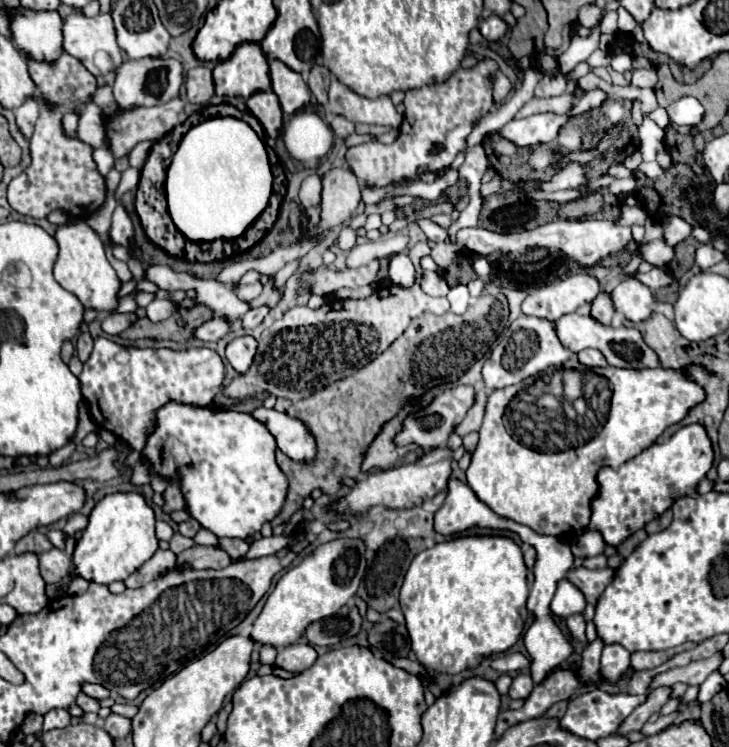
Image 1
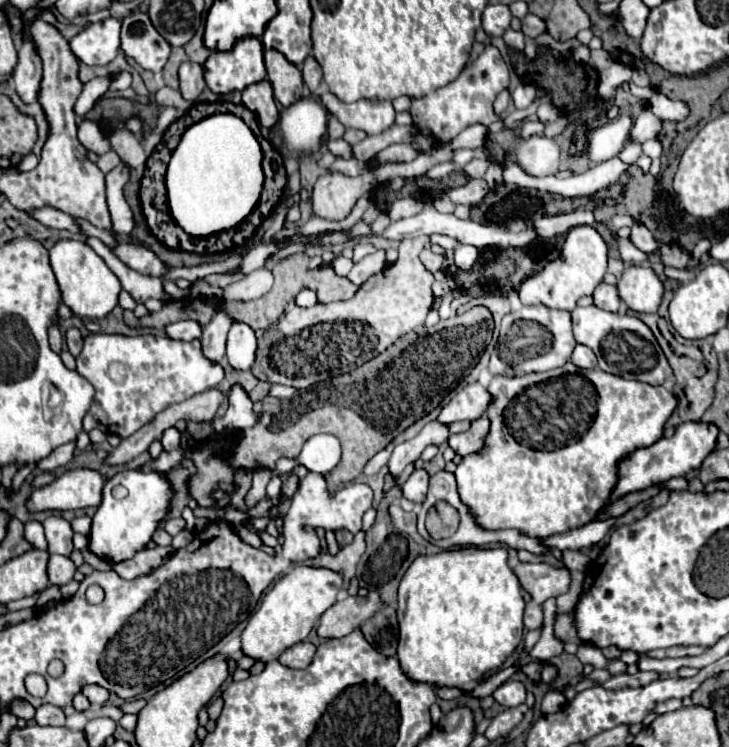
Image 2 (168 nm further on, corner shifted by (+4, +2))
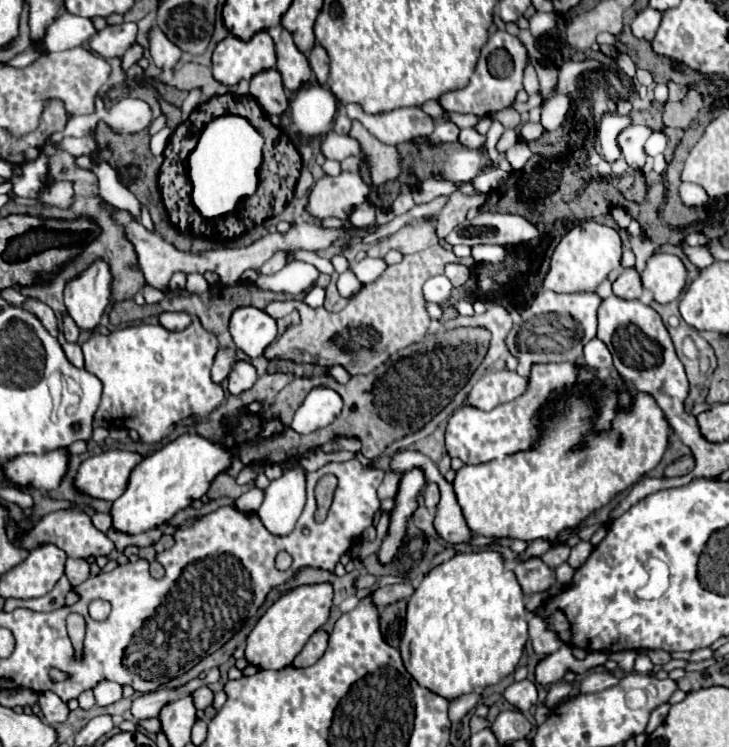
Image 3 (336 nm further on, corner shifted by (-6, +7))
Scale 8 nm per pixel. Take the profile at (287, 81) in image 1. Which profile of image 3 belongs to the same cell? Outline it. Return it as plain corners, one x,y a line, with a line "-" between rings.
282,30
276,40
276,56
278,56
276,70
280,72
282,82
290,92
298,90
302,84
310,80
312,70
308,58
296,48
288,30

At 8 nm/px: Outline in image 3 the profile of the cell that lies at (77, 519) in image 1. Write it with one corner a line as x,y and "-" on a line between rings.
96,512
96,514
92,516
92,522
94,522
94,526
96,526
98,530
102,530
102,532
108,532
108,530
112,528
112,516
110,516
110,514
100,514
100,512

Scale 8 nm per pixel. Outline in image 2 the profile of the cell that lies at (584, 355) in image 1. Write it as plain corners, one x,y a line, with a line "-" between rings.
576,345
574,353
572,353
572,363
578,365
580,369
594,369
596,367
596,355
586,345

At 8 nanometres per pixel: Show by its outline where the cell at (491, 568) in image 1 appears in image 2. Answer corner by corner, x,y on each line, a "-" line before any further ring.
464,547
440,551
436,555
418,555
398,587
398,659
404,673
414,681
448,687
460,687
482,679
486,673
496,671
522,641
524,605
520,581
508,565
508,551
504,547

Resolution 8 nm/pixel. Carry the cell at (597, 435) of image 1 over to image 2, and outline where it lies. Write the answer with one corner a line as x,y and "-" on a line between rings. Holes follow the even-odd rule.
598,369
598,383
586,381
582,373
566,375
566,379
574,377
580,377
586,387
590,385
590,389
584,389
582,385
578,391
580,399
574,399
576,403
572,405
568,405
568,391
558,391
558,385
552,381
546,383
540,395
532,391
528,393
528,387
516,391
516,377
510,379
498,375
490,381
488,393
492,401
484,413
484,417
490,421
490,429
486,433
484,447
462,457
454,473
460,499
472,509
480,525
486,529
520,529
530,537
550,537
590,523
604,507
612,487
616,485
618,461
638,447
656,443
662,437
664,423
678,403
676,395
662,385
628,381
620,375
604,373
602,369
-
534,395
542,397
544,401
536,401
536,405
532,405

